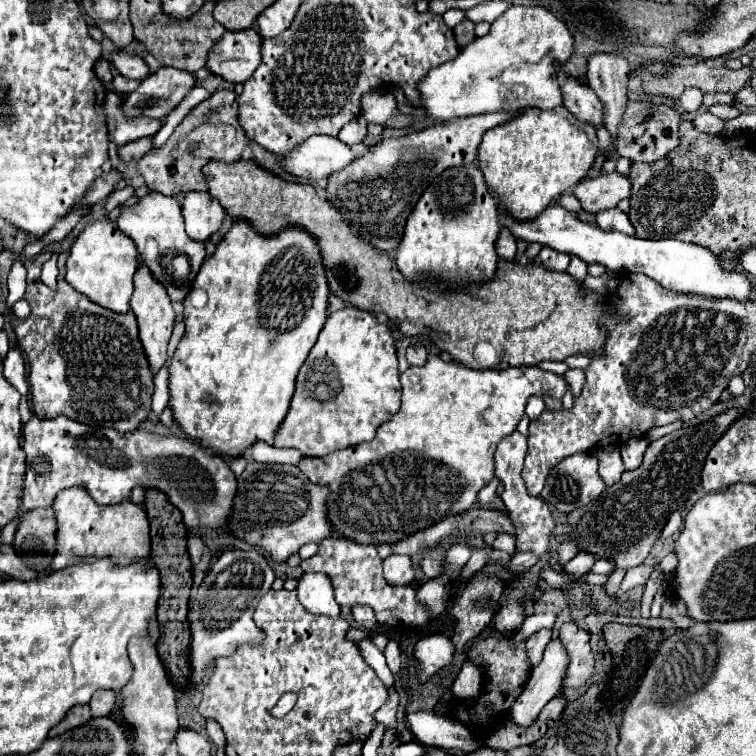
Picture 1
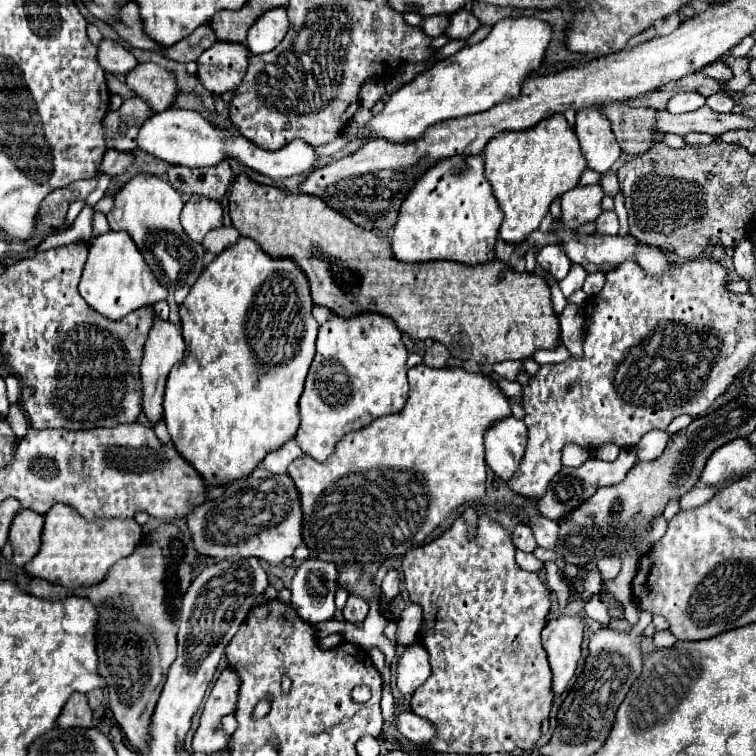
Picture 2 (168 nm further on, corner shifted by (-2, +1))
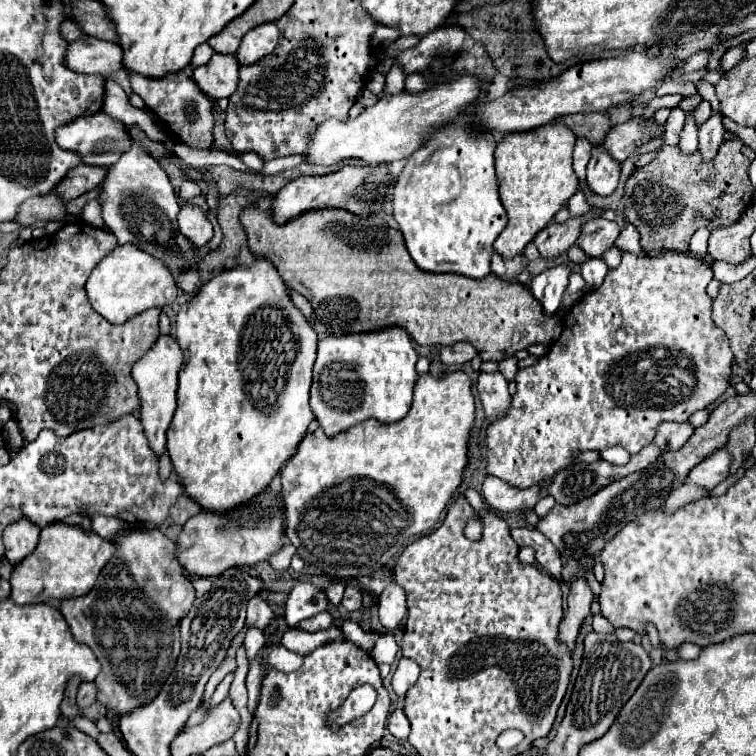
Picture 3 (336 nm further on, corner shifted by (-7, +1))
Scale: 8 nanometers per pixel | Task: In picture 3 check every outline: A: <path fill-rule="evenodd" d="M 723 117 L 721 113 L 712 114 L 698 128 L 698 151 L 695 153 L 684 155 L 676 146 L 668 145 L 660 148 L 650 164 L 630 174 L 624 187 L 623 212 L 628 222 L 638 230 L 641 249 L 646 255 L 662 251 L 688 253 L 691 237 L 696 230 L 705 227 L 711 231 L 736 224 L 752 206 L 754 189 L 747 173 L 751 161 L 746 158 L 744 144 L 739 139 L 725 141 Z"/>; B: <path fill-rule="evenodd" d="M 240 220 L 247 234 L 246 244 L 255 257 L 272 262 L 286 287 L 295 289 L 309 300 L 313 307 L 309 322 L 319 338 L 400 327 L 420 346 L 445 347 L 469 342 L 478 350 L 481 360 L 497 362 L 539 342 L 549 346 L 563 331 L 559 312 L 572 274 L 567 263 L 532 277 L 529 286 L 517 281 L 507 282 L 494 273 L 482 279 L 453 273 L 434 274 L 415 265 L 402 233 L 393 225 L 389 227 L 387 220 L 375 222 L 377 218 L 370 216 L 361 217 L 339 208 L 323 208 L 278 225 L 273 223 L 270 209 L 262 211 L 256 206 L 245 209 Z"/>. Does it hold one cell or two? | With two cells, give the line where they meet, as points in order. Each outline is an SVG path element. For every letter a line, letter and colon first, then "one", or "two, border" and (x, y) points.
A: two, border (725, 141), (718, 148), (715, 155), (707, 161), (703, 161), (699, 157), (698, 151)
B: two, border (529, 286), (530, 293), (547, 315), (558, 314)

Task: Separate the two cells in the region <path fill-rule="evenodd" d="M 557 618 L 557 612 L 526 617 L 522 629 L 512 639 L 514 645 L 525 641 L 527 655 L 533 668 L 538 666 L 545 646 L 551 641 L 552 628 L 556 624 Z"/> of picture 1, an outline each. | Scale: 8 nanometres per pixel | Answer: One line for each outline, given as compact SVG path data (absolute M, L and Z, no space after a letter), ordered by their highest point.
M547 612L542 614L534 614L526 617L522 629L512 639L512 643L517 645L526 641L532 633L536 633L540 629L552 629L557 622L557 612Z
M540 629L525 641L527 655L533 668L540 663L545 646L551 641L551 637L552 629Z

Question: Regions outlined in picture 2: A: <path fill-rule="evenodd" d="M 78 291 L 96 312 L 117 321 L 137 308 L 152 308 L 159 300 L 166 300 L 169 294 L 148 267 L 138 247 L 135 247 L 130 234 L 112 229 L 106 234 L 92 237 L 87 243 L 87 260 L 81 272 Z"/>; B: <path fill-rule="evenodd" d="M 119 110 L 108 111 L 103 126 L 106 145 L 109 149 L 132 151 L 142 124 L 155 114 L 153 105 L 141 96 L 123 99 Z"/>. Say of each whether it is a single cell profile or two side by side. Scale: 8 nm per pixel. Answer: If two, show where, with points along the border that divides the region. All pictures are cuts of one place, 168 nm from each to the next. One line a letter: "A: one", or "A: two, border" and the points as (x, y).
A: one
B: one

